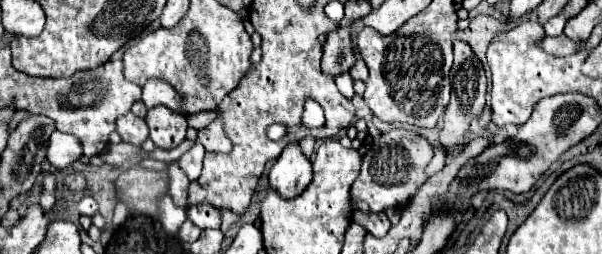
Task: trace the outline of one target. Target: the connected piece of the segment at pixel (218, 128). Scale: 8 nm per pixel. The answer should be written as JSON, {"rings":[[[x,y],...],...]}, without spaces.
{"rings":[[[214,120],[210,126],[206,126],[204,130],[198,132],[196,138],[198,144],[204,146],[206,152],[218,152],[218,154],[228,154],[232,150],[230,140],[226,140],[224,128],[222,128],[222,120]]]}

